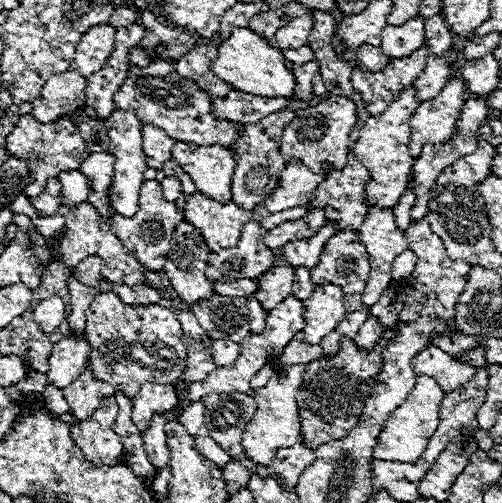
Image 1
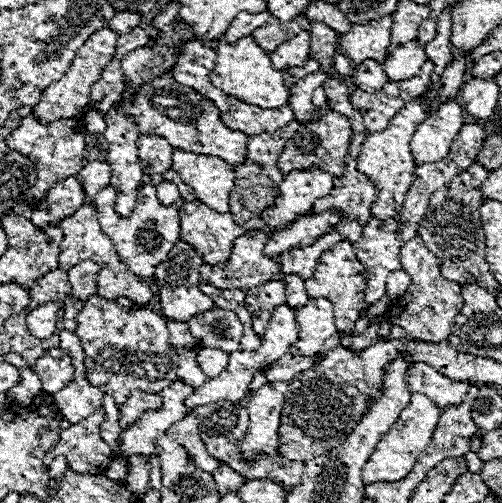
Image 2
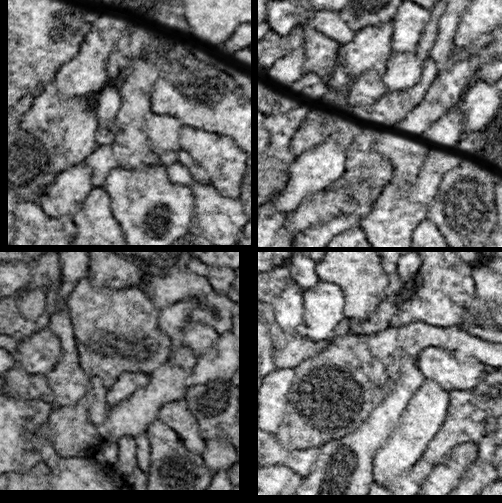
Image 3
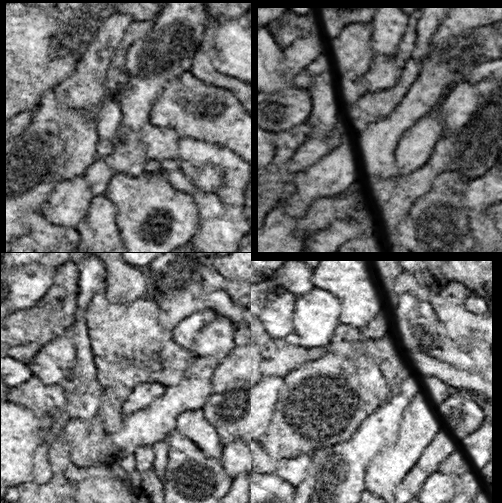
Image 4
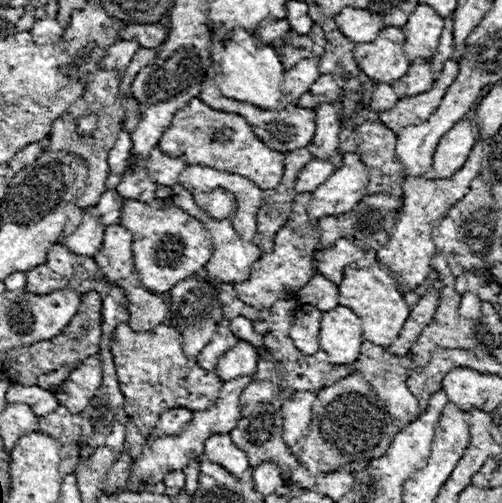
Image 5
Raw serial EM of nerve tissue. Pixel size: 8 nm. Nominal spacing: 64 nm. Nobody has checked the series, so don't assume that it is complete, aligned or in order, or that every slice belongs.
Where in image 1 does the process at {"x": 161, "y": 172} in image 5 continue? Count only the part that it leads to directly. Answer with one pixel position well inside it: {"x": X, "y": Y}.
{"x": 158, "y": 146}

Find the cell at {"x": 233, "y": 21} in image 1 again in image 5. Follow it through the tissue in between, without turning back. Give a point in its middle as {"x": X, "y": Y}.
{"x": 271, "y": 30}

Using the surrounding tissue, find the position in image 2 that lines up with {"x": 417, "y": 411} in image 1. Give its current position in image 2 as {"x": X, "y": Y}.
{"x": 407, "y": 428}

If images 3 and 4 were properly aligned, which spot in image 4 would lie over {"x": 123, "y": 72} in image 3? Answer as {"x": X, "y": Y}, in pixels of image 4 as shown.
{"x": 121, "y": 87}

